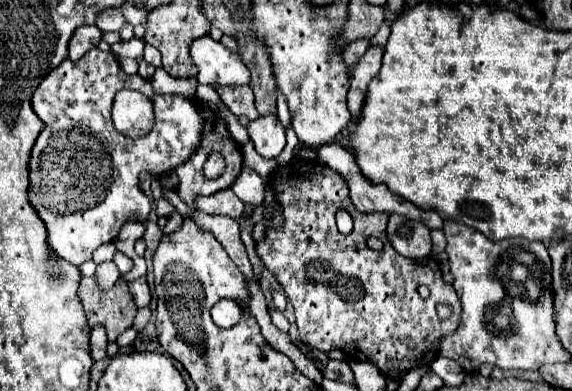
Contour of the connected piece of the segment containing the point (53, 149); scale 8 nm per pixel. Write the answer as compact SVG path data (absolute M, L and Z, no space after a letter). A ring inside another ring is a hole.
M99 48L89 50L79 60L63 60L61 66L51 70L49 76L39 84L33 94L33 110L41 114L45 122L45 130L39 134L29 162L29 200L33 208L37 208L41 220L49 230L49 244L57 256L65 258L67 262L81 266L83 262L91 260L91 254L97 246L113 242L121 230L121 226L131 218L131 222L145 222L151 212L151 200L143 194L139 186L139 172L147 170L151 174L163 174L179 164L183 164L199 146L201 142L201 128L205 124L197 102L189 100L187 96L163 96L151 88L151 82L141 78L139 74L127 76L117 58L111 52L103 52ZM131 88L139 90L141 94L155 96L155 124L149 134L141 138L127 138L121 136L113 128L111 120L111 106L113 98L119 90Z

